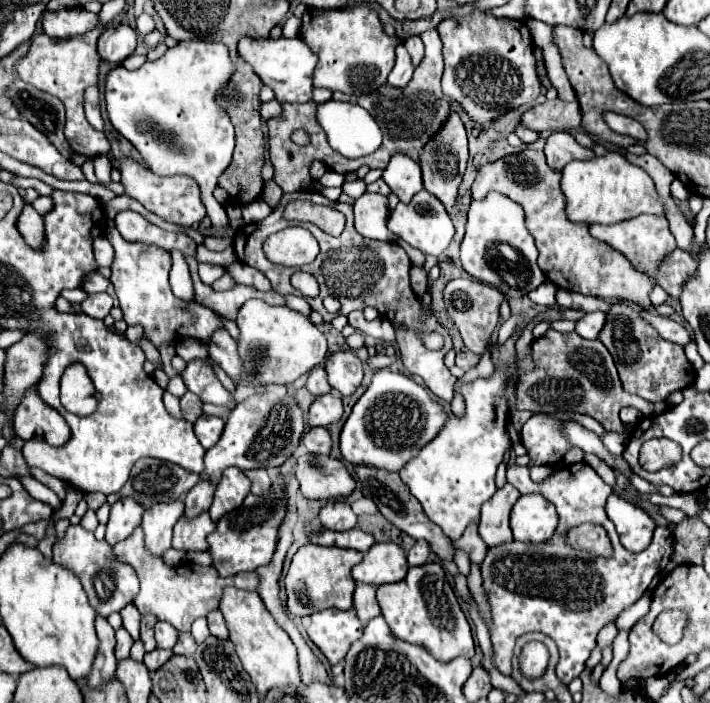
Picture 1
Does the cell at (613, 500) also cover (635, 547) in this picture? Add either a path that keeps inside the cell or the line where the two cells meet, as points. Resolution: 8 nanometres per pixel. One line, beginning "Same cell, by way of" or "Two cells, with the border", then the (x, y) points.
Same cell, by way of (633, 535)

